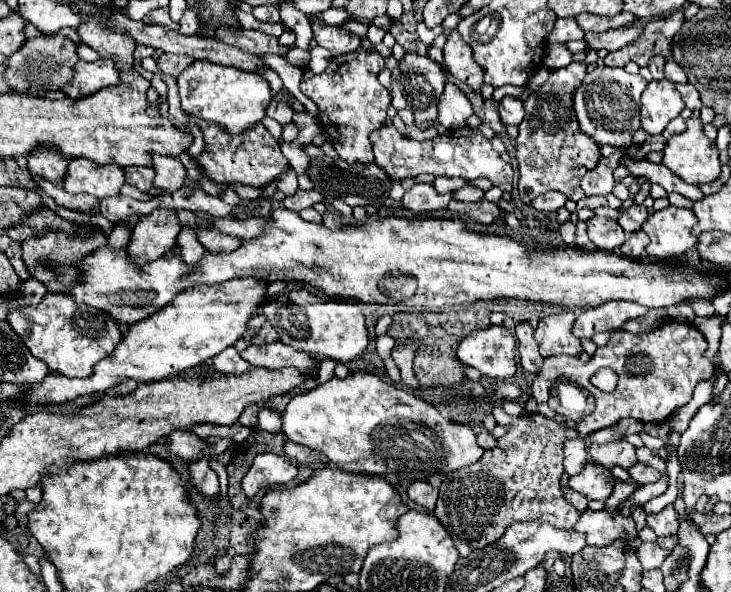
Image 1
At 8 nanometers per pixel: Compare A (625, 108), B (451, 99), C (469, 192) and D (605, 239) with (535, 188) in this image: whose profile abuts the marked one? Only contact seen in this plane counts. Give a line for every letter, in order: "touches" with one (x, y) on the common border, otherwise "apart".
A: touches (576, 117)
B: apart
C: apart
D: apart

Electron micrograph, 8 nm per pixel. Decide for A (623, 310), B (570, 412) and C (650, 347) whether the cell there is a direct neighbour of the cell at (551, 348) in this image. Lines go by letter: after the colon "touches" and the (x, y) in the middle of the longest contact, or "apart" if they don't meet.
A: touches (572, 327)
B: apart
C: touches (562, 354)

